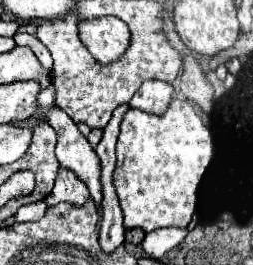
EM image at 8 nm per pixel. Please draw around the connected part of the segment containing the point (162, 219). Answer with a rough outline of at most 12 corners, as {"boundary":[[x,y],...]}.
{"boundary":[[173,98],[129,108],[115,192],[125,228],[187,228],[215,138]]}

